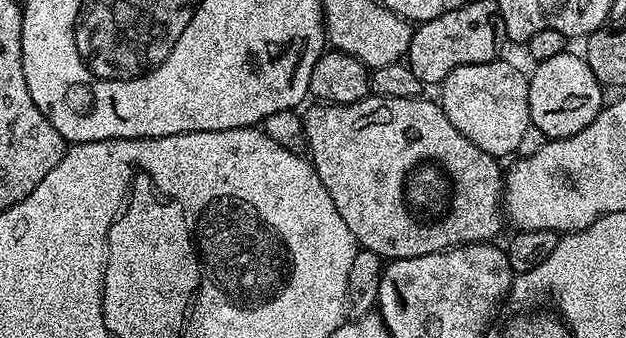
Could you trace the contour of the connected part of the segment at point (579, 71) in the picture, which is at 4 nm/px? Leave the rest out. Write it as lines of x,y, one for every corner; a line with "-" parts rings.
564,53
557,57
549,57
549,61
541,61
535,63
533,69
535,72
530,72
529,75
529,113
531,114
531,125
537,129
541,129
541,133
545,133
548,139
568,139
573,137
573,133
581,133
581,129
585,129
585,125
589,125
589,121
593,121
597,117
597,113
605,106
604,88
600,87
597,77
593,77
593,69
589,69
587,60
583,58
582,54

